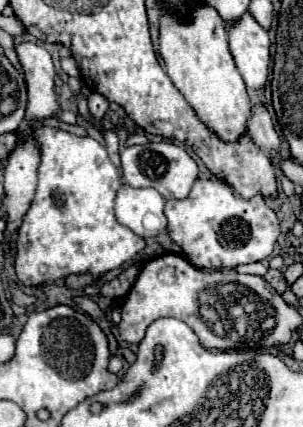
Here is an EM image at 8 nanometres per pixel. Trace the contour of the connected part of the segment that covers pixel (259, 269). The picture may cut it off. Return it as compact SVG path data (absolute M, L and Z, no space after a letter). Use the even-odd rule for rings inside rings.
M254 262L250 264L239 265L235 267L234 270L238 273L252 274L263 277L267 273L268 268L265 267L261 262Z

